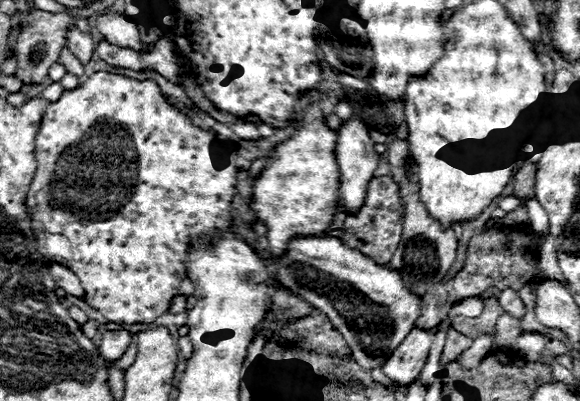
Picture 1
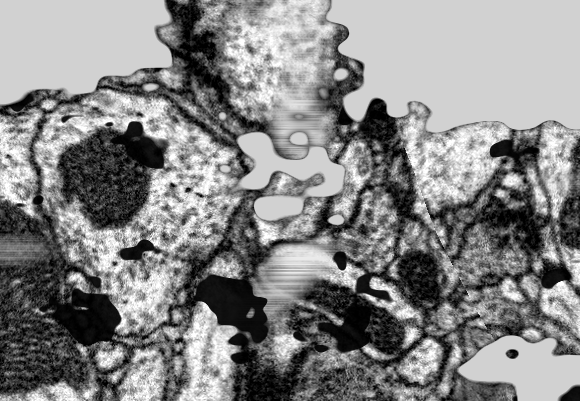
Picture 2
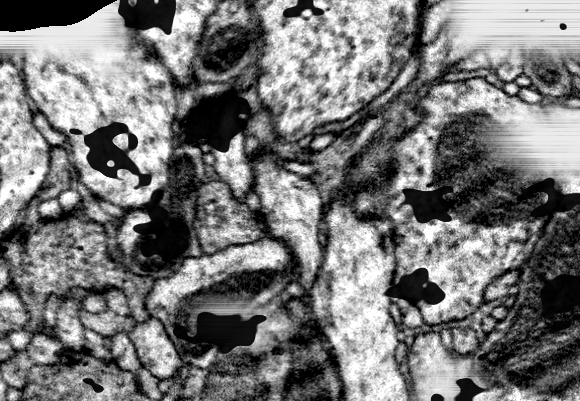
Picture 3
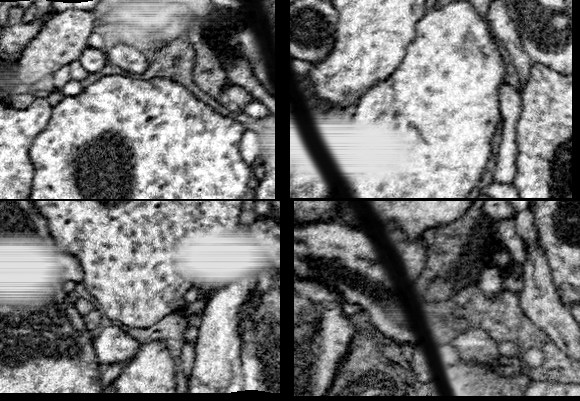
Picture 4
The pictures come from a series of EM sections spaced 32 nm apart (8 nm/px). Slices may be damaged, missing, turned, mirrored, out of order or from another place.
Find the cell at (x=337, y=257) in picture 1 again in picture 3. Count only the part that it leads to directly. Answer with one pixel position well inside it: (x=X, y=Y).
(x=203, y=301)

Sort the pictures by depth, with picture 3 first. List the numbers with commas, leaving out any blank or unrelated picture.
3, 1, 2, 4

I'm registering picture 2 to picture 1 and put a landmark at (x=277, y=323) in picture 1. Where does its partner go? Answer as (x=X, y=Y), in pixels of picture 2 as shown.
(x=273, y=331)

